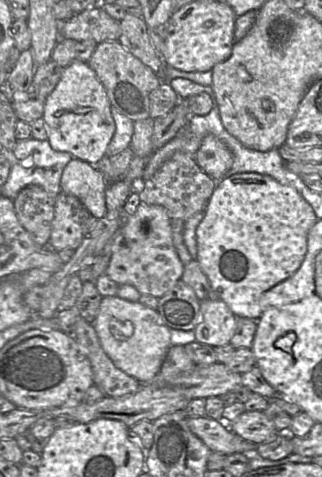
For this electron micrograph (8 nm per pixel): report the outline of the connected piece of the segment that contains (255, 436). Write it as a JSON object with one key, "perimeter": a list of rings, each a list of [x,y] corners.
{"perimeter":[[[245,411],[233,422],[226,424],[232,432],[255,446],[278,434],[274,423],[263,411]]]}

